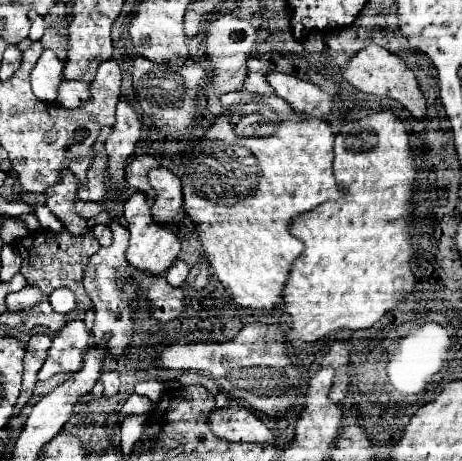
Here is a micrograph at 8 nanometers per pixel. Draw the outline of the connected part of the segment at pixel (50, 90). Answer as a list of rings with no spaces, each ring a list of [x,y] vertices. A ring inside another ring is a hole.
[[[45,49],[42,54],[44,55],[38,59],[36,67],[32,69],[31,87],[36,99],[46,103],[54,103],[56,93],[58,93],[58,85],[62,81],[64,61],[60,61],[50,49]]]

